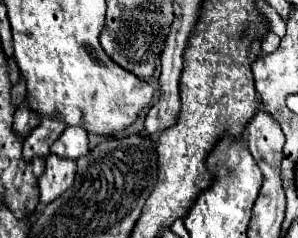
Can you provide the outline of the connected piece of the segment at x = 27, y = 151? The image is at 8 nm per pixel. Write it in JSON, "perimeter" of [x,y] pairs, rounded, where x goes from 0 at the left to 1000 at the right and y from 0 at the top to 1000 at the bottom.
{"perimeter":[[[154,496],[141,504],[121,546],[101,555],[101,571],[81,588],[74,613],[74,664],[87,681],[114,672],[114,664],[154,664],[168,647],[168,613],[174,597],[221,546],[221,529],[201,529],[201,513],[188,513],[188,496]]]}

